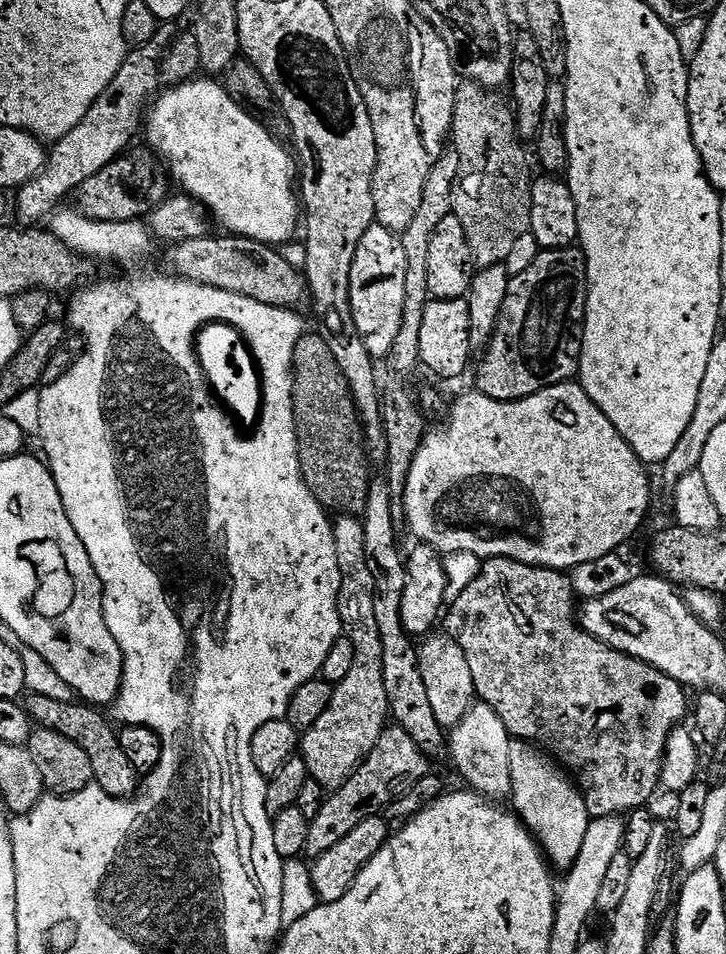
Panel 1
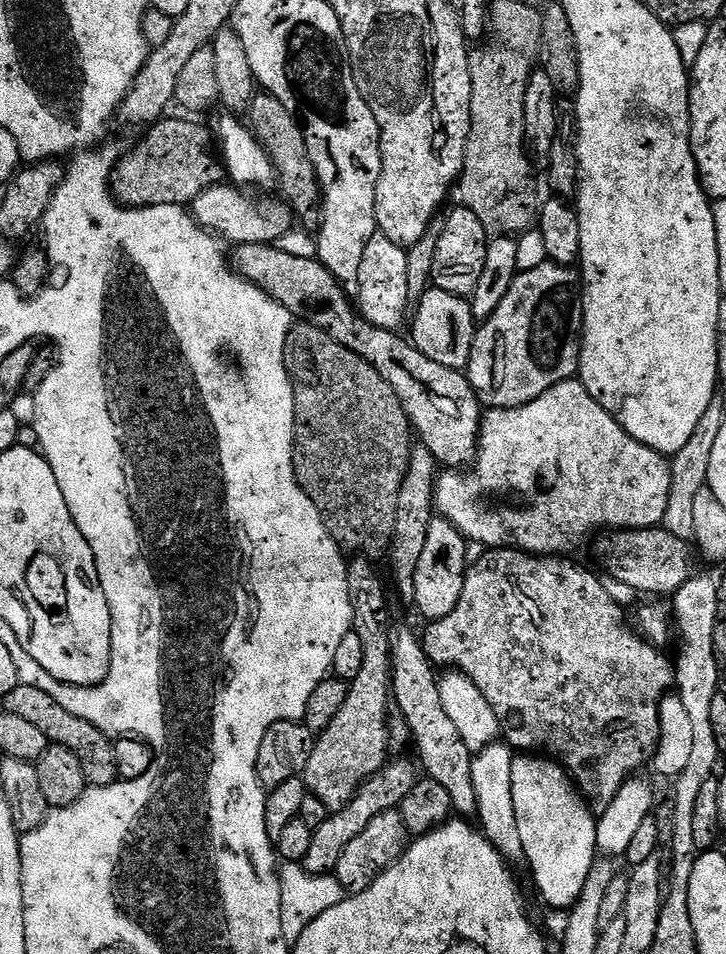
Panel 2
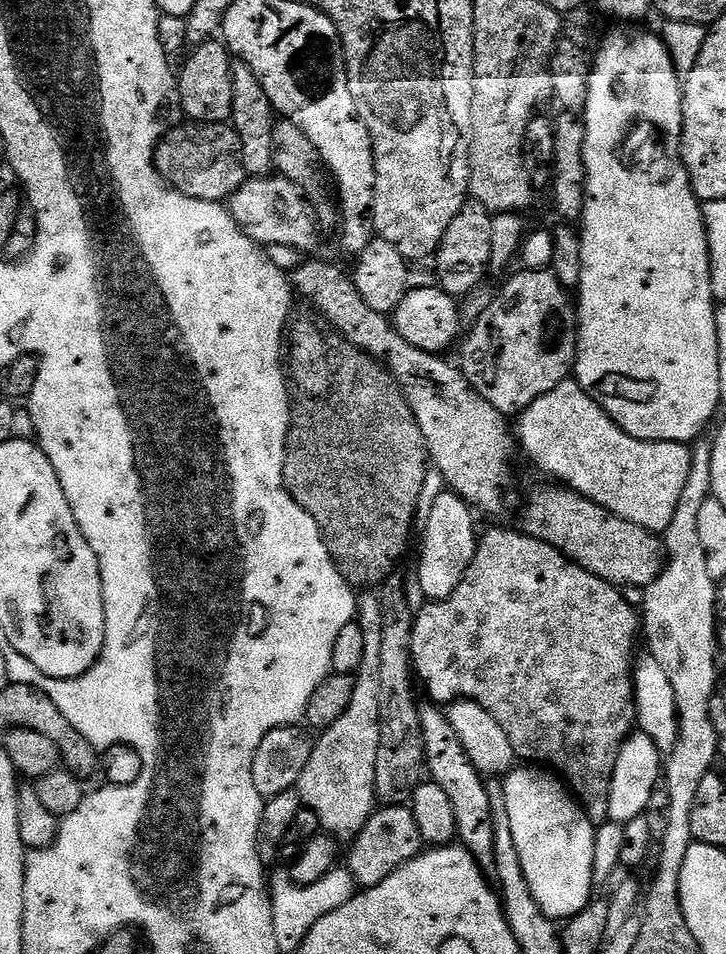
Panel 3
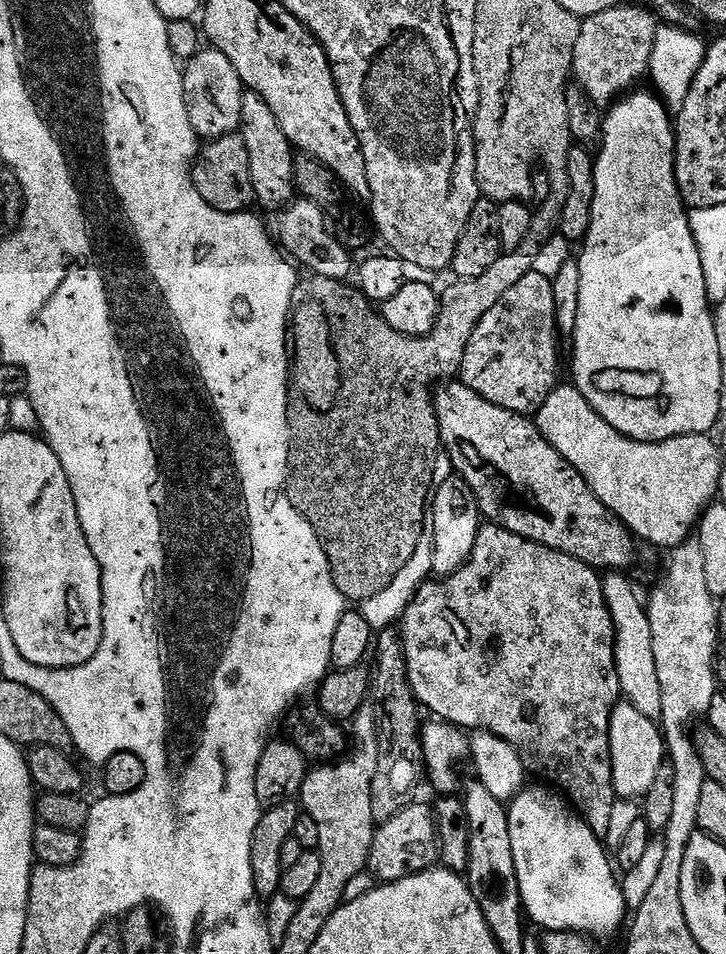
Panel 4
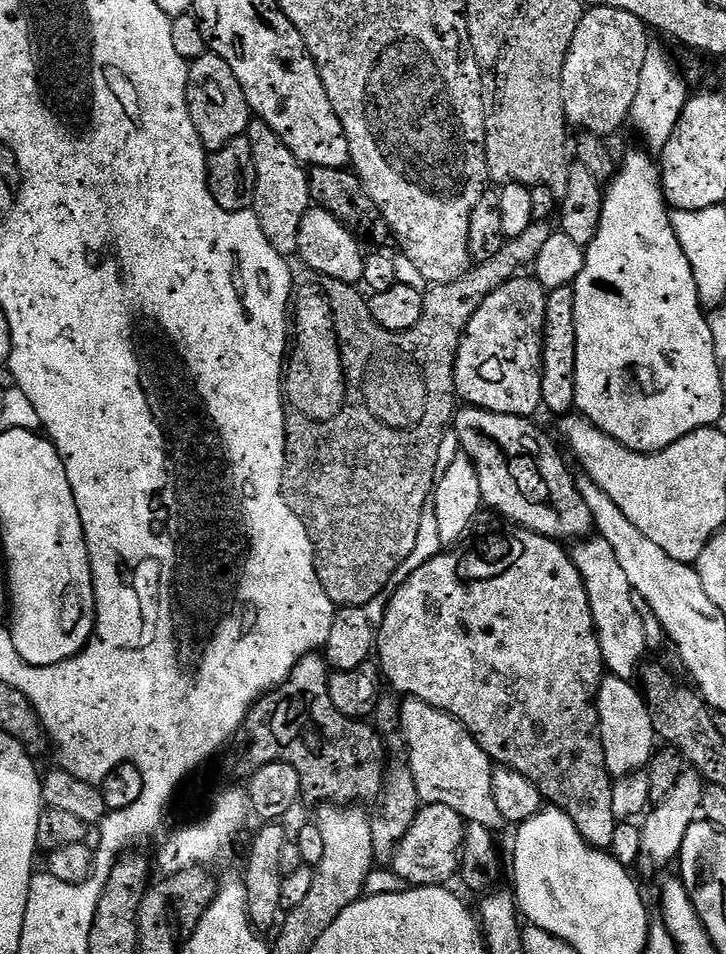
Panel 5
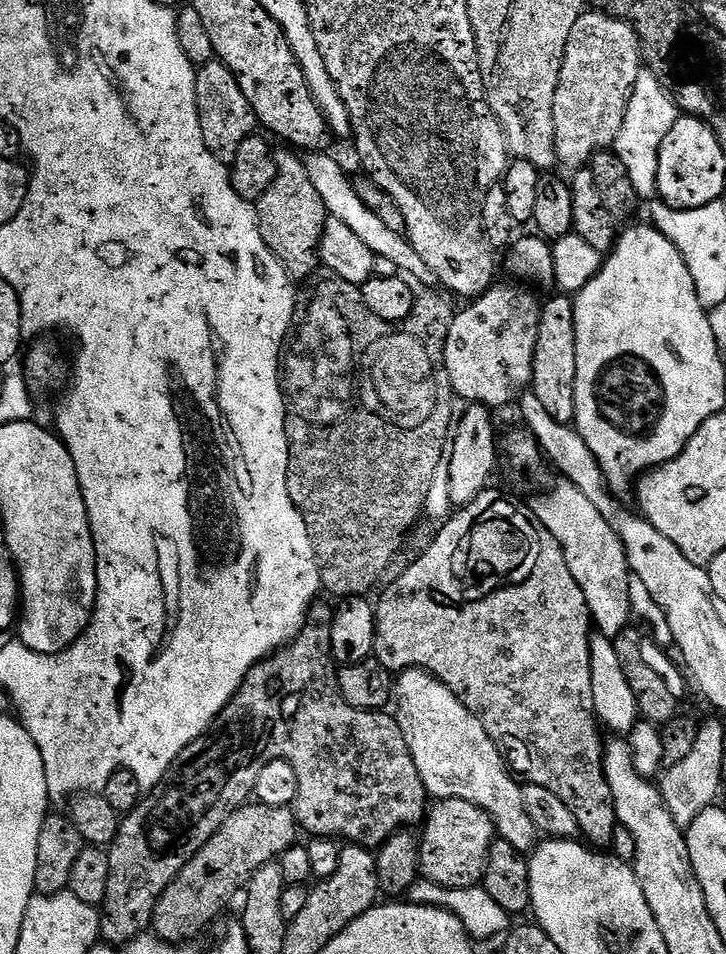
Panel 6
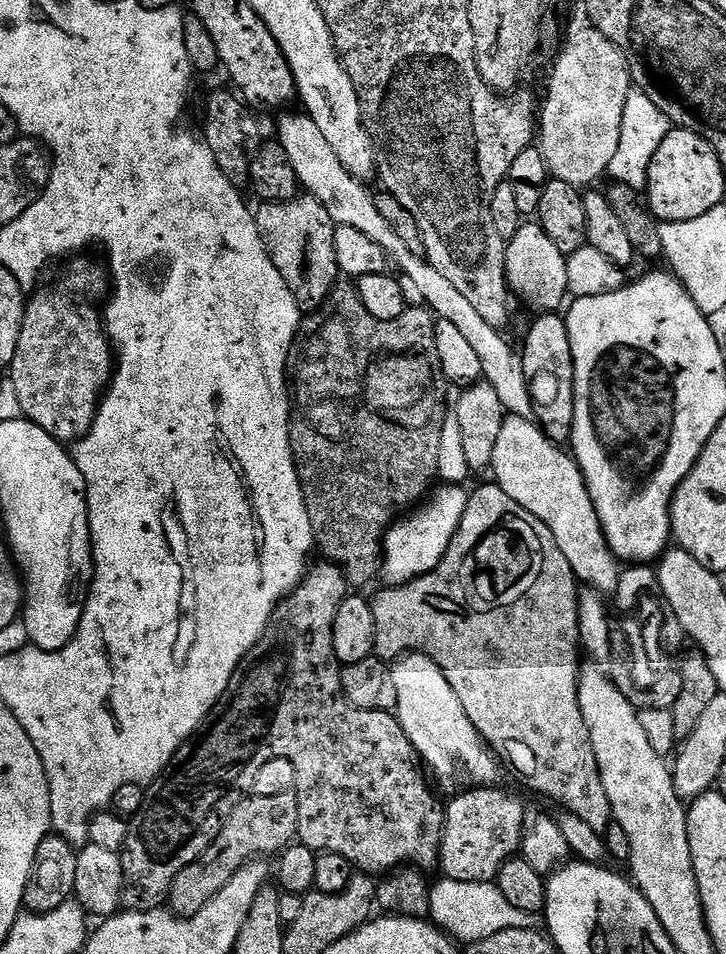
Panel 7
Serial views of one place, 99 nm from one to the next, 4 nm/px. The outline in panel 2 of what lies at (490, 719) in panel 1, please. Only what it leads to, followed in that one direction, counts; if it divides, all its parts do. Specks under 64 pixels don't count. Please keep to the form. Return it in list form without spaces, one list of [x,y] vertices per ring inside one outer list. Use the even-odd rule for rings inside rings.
[[[507,743],[487,744],[472,758],[474,794],[478,794],[478,810],[475,819],[484,837],[500,851],[509,862],[524,860],[522,837],[518,834],[518,814],[514,814],[514,774],[512,773],[513,749]]]

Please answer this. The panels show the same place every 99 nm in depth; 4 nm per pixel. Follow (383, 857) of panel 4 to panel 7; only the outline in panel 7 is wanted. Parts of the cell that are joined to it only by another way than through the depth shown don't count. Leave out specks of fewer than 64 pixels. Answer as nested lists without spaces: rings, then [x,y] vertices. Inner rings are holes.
[[[476,786],[473,792],[464,792],[446,804],[438,868],[447,879],[479,884],[495,881],[501,868],[521,851],[526,811],[514,797],[498,789]]]

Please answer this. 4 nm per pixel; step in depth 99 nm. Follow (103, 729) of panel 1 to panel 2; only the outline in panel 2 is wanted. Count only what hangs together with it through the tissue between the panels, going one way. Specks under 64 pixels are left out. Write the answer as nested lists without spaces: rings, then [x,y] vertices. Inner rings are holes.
[[[20,684],[10,694],[2,697],[3,711],[15,714],[17,718],[23,718],[26,722],[42,730],[46,734],[49,744],[66,746],[82,762],[82,770],[86,774],[89,785],[93,788],[105,788],[111,784],[116,784],[118,777],[116,775],[116,763],[114,762],[113,741],[104,735],[102,730],[90,726],[90,722],[70,714],[70,710],[58,706],[54,698],[46,694],[37,687]]]

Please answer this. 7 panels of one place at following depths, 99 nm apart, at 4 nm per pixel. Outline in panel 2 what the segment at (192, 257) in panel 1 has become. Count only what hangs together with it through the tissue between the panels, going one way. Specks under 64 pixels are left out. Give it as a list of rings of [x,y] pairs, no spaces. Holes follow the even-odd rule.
[[[237,244],[235,245],[233,254],[230,256],[230,264],[234,269],[237,276],[243,276],[244,279],[249,280],[252,284],[257,284],[267,296],[274,298],[281,306],[289,312],[297,321],[303,322],[305,324],[313,324],[322,329],[326,334],[330,334],[330,338],[334,338],[342,346],[346,346],[354,354],[358,354],[362,359],[368,363],[374,370],[378,370],[380,376],[386,378],[386,382],[390,382],[390,386],[394,390],[394,394],[398,394],[398,398],[402,402],[402,406],[406,410],[408,415],[408,420],[411,422],[415,435],[418,437],[419,443],[424,444],[429,450],[430,454],[434,454],[437,465],[443,466],[448,470],[460,470],[465,466],[471,465],[476,459],[476,450],[480,446],[480,422],[482,419],[482,405],[479,398],[476,396],[476,392],[472,389],[472,383],[467,378],[467,375],[463,371],[447,368],[446,366],[438,366],[438,362],[430,362],[430,358],[426,358],[426,354],[422,354],[416,349],[415,344],[409,342],[407,339],[404,340],[397,334],[393,329],[390,328],[379,328],[374,326],[369,320],[358,318],[357,309],[348,301],[348,296],[346,293],[345,285],[339,284],[334,278],[334,274],[330,274],[330,270],[326,270],[326,266],[321,262],[319,258],[315,255],[309,254],[309,256],[295,256],[292,252],[287,252],[286,249],[280,248],[284,246],[277,246],[276,244]]]

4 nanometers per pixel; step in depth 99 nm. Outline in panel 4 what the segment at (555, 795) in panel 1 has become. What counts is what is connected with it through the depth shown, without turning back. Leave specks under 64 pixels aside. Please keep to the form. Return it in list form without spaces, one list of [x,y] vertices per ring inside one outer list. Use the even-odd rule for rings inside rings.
[[[525,787],[507,805],[510,846],[514,846],[514,866],[518,870],[520,897],[527,919],[531,923],[533,920],[540,930],[583,932],[589,938],[612,936],[623,924],[625,927],[630,912],[623,898],[621,881],[612,873],[613,861],[601,837],[594,834],[594,830],[584,821],[583,816],[574,811],[571,803],[551,787],[543,787]]]

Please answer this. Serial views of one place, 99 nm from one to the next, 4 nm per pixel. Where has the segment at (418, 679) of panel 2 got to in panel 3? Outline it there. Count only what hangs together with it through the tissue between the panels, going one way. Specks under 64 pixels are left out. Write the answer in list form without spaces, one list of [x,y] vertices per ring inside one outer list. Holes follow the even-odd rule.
[[[425,707],[420,714],[427,775],[432,775],[429,776],[431,783],[442,786],[443,792],[449,796],[450,803],[454,806],[454,822],[459,843],[476,859],[481,869],[491,869],[495,865],[494,814],[490,806],[488,784],[485,777],[476,771],[474,762],[470,762],[447,715],[439,707],[428,707],[432,708]]]

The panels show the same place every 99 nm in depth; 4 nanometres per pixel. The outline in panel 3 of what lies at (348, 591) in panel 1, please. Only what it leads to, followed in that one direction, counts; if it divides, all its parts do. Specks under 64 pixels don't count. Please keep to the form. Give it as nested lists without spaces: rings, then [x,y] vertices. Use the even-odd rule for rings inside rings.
[[[368,590],[363,593],[356,601],[356,620],[359,623],[362,634],[366,638],[366,654],[364,655],[364,661],[360,667],[360,671],[355,673],[354,683],[352,684],[352,698],[348,701],[348,708],[340,715],[337,720],[331,721],[319,733],[318,739],[312,745],[312,757],[310,762],[306,762],[306,770],[302,770],[302,778],[298,785],[298,791],[303,804],[303,807],[314,810],[318,814],[318,822],[321,829],[327,835],[335,838],[340,842],[351,842],[356,839],[358,833],[360,833],[366,826],[366,822],[372,817],[372,813],[377,811],[378,799],[376,797],[375,790],[375,763],[378,762],[378,746],[380,745],[380,651],[382,650],[382,606],[380,605],[379,595],[375,591]]]

